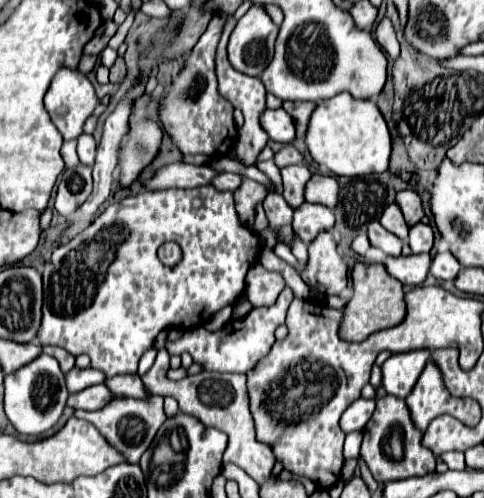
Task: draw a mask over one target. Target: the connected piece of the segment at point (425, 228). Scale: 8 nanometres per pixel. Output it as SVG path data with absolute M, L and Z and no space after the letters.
M417 222L409 228L409 246L413 250L413 254L421 254L421 252L429 252L433 248L433 230L429 224Z

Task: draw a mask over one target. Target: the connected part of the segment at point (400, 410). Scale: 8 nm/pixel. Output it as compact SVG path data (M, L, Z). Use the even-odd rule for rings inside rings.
M387 394L383 398L377 398L377 410L363 428L363 444L359 458L365 460L367 468L371 470L377 482L425 476L435 470L435 456L431 450L421 446L421 438L423 434L413 426L405 400Z

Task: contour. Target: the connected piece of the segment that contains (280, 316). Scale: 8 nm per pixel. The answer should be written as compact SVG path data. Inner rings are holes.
M286 287L279 294L277 304L273 304L269 308L253 308L253 312L249 312L249 316L245 316L243 319L231 320L217 332L209 332L203 326L189 328L185 330L185 334L179 340L167 342L167 352L169 354L189 352L193 356L193 360L197 364L201 364L203 370L245 374L247 370L251 370L263 358L263 354L269 352L269 346L275 340L273 332L279 324L285 323L287 310L293 298L292 290Z

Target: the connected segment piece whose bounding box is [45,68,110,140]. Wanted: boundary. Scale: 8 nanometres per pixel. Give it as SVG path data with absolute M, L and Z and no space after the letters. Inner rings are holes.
M61 68L55 78L51 80L51 86L45 94L45 110L49 112L53 124L57 126L57 130L61 132L63 140L71 140L71 138L79 138L83 134L83 122L91 116L91 112L95 110L97 104L102 103L108 105L110 96L107 95L102 100L97 100L93 84L89 82L89 78L77 70L69 70L69 68Z

